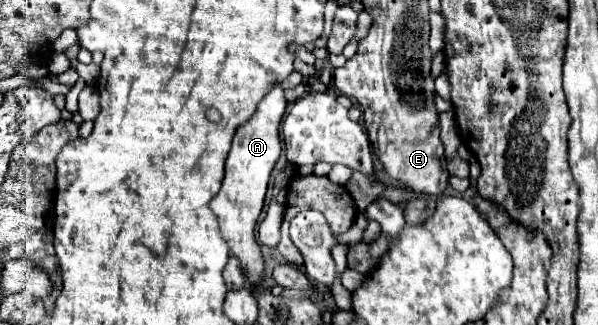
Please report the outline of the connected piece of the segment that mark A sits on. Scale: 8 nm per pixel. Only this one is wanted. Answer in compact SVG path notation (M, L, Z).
M274 83L272 89L264 95L264 99L258 103L256 113L236 131L230 155L226 159L226 175L222 181L222 189L210 203L212 211L218 215L220 231L228 241L232 255L236 255L242 261L242 267L252 283L256 283L264 271L260 245L256 243L256 237L254 237L254 227L262 213L270 173L282 151L278 127L286 111L286 105L288 101L284 97L282 83Z

